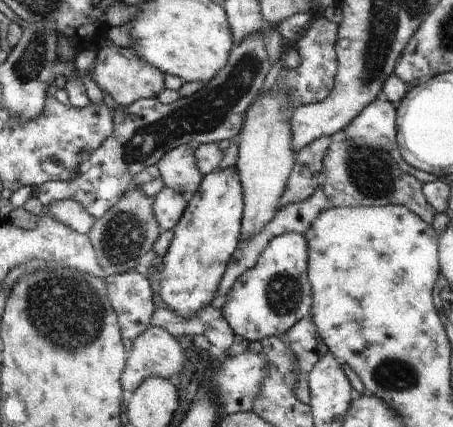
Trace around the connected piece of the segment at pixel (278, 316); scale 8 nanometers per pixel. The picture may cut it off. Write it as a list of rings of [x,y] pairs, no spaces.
[[[290,232],[270,240],[262,251],[256,265],[238,276],[228,293],[228,300],[221,307],[225,320],[235,334],[242,335],[250,342],[261,341],[268,336],[281,336],[300,319],[310,315],[313,291],[307,276],[308,244],[302,234]]]

